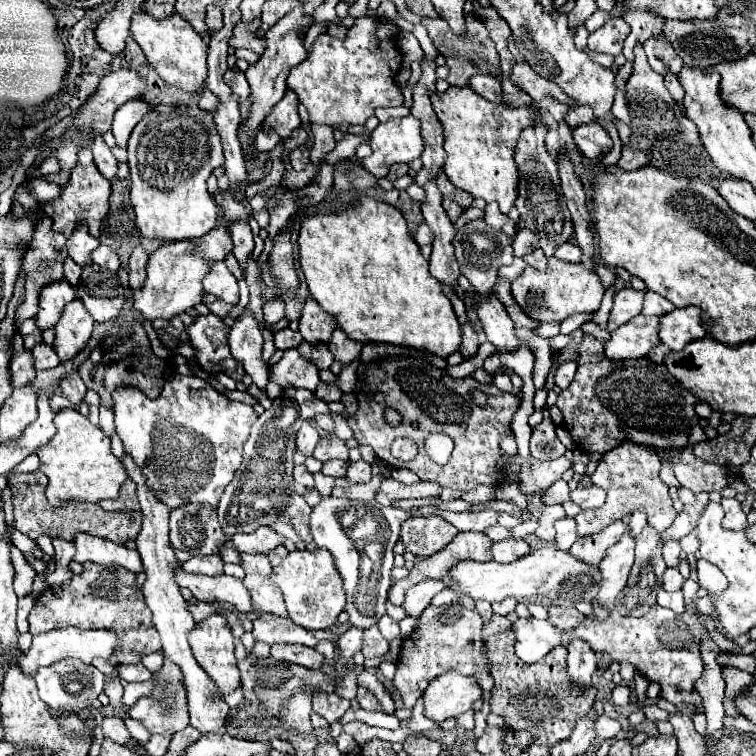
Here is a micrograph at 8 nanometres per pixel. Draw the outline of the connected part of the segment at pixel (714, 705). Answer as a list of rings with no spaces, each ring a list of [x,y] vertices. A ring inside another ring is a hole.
[[[710,638],[702,640],[700,656],[702,656],[702,662],[704,662],[704,674],[696,682],[696,692],[700,694],[704,710],[706,710],[708,734],[718,730],[722,726],[722,718],[724,718],[722,700],[724,700],[726,684],[722,680],[722,668],[716,662],[718,652],[720,652],[718,646]]]

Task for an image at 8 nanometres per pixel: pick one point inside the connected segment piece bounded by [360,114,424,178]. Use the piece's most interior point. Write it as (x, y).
(400, 140)

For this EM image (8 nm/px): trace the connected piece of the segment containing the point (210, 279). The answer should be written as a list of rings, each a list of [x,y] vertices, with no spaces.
[[[214,262],[208,270],[208,274],[204,276],[202,284],[208,294],[214,294],[230,304],[238,302],[238,282],[230,274],[230,270],[226,268],[224,262]]]

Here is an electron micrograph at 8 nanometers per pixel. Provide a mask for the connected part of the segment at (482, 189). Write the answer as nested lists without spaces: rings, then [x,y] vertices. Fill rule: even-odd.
[[[450,86],[444,94],[432,92],[430,100],[446,132],[446,162],[442,170],[446,172],[448,180],[474,198],[482,198],[486,202],[496,200],[500,204],[500,212],[508,214],[518,198],[520,182],[520,172],[514,162],[514,150],[522,130],[534,128],[534,108],[512,108],[504,102],[492,104],[468,86]]]

